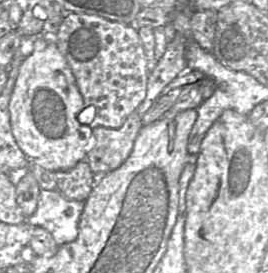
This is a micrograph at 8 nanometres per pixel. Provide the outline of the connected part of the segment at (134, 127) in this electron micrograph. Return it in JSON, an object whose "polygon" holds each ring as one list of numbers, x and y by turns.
{"polygon":[[135,110,119,128,92,129,92,143,86,160,95,176,117,169,128,158,142,127,141,115]]}

